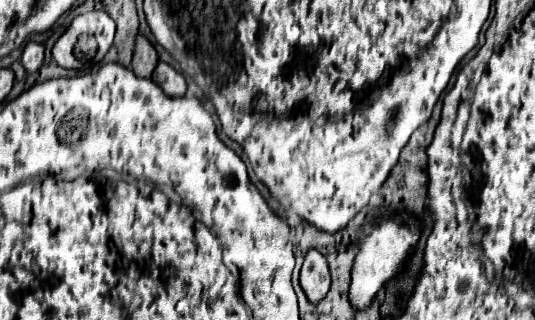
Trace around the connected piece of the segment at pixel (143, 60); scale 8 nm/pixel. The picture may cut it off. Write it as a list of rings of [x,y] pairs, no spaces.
[[[142,34],[136,36],[136,48],[134,48],[134,58],[132,58],[132,70],[136,72],[136,76],[140,78],[150,78],[150,74],[154,72],[158,64],[158,54],[154,50],[154,46],[150,44],[150,40]]]

